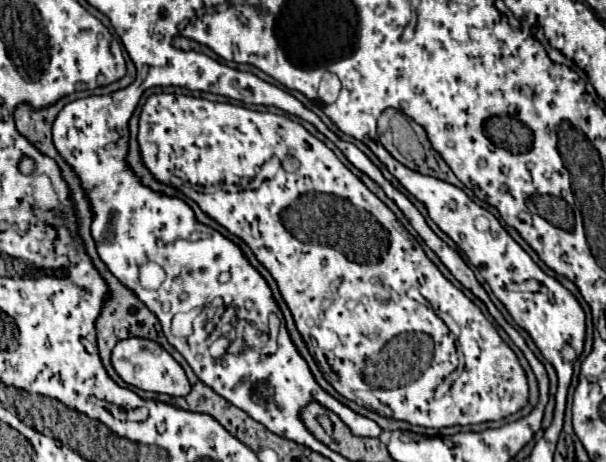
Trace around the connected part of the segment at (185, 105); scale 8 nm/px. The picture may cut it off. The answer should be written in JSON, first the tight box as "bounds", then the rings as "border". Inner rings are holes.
{"bounds":[137,93,527,427],"border":[[[155,93],[143,105],[137,139],[143,163],[149,167],[149,171],[159,181],[177,187],[187,197],[197,201],[209,217],[213,217],[233,235],[241,237],[253,249],[255,257],[271,271],[273,279],[279,281],[281,295],[293,313],[297,329],[301,335],[317,339],[327,363],[339,377],[339,381],[331,385],[343,397],[383,417],[403,419],[423,427],[497,421],[517,413],[527,405],[527,377],[523,375],[517,355],[499,337],[497,329],[485,319],[481,309],[435,267],[435,263],[425,255],[417,239],[399,223],[393,211],[379,201],[361,183],[361,179],[355,177],[335,157],[335,153],[305,127],[285,115],[259,113],[239,105],[213,103],[191,95]],[[271,157],[277,157],[279,161],[293,157],[299,161],[299,167],[295,171],[285,171],[281,167],[275,177],[261,181],[261,167]],[[439,313],[449,313],[449,317],[459,325],[457,339],[463,351],[463,365],[459,363],[457,345],[451,339],[451,331]],[[425,333],[433,339],[435,365],[427,367],[427,371],[423,371],[415,383],[407,383],[407,387],[395,387],[395,391],[371,391],[371,387],[381,387],[379,383],[397,383],[397,377],[401,381],[403,375],[407,375],[407,363],[427,363],[429,337]]]}

